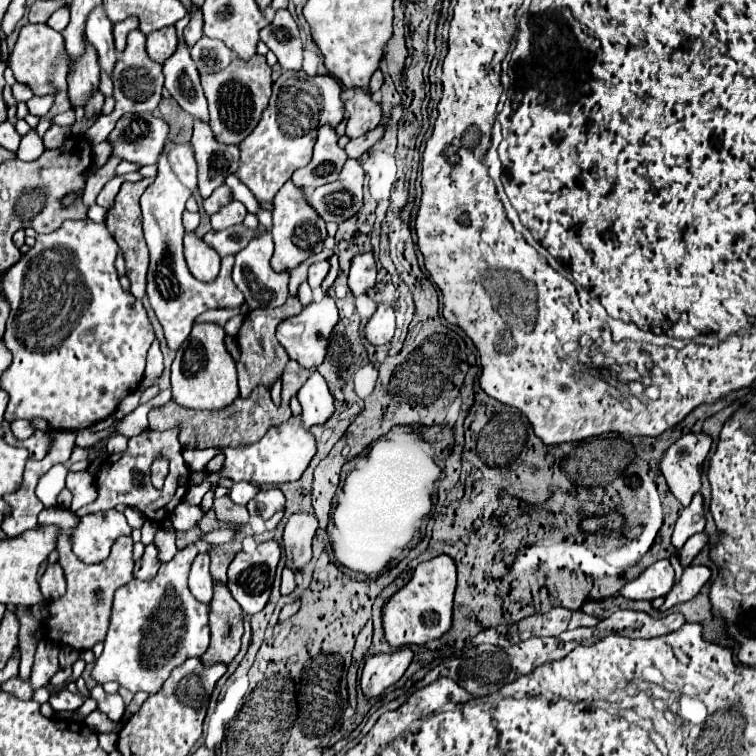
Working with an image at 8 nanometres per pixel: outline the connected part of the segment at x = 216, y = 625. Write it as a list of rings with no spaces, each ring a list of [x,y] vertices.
[[[214,581],[214,595],[210,603],[210,647],[200,657],[208,667],[212,663],[230,663],[240,651],[244,611],[238,607],[224,583]]]

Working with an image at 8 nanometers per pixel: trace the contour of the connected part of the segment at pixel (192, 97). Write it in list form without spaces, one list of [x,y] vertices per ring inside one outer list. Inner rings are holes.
[[[188,17],[176,23],[176,31],[180,35],[180,43],[176,53],[164,63],[164,87],[170,91],[174,101],[194,119],[208,121],[208,103],[202,93],[200,75],[196,71],[196,63],[190,57],[190,51],[182,39],[182,29],[188,25]]]

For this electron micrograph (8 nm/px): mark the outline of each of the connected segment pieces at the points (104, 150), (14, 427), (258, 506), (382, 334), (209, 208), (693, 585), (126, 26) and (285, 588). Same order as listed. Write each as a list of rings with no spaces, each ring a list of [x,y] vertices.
[[[106,140],[102,143],[93,146],[92,157],[93,163],[96,167],[102,167],[108,161],[112,152],[112,147],[110,143]]]
[[[16,419],[16,421],[12,421],[12,423],[10,423],[12,435],[14,435],[16,439],[28,439],[28,437],[34,433],[34,427],[30,427],[28,423],[30,423],[30,421],[26,421],[26,419]]]
[[[278,487],[272,489],[262,489],[258,495],[246,505],[250,515],[260,515],[262,519],[270,519],[276,511],[284,509],[284,495],[278,491]]]
[[[380,303],[376,313],[370,317],[366,325],[366,339],[372,345],[386,345],[394,337],[396,331],[396,313],[390,305]]]
[[[220,185],[208,199],[204,199],[204,211],[208,215],[216,213],[220,207],[228,205],[232,201],[232,191],[226,187],[226,185]]]
[[[686,567],[680,581],[674,583],[674,587],[670,589],[670,593],[666,595],[666,601],[662,603],[662,607],[658,609],[660,613],[664,613],[666,609],[682,603],[682,601],[690,601],[698,591],[700,587],[710,579],[710,569],[708,567]]]
[[[128,17],[128,19],[124,19],[124,21],[120,21],[120,23],[114,25],[112,33],[114,33],[114,47],[116,47],[118,53],[124,51],[124,47],[126,47],[126,35],[132,29],[138,29],[138,19],[136,17]]]
[[[284,569],[282,571],[282,585],[280,585],[280,593],[282,595],[288,595],[288,593],[292,593],[296,589],[296,581],[294,581],[294,571],[292,569]]]

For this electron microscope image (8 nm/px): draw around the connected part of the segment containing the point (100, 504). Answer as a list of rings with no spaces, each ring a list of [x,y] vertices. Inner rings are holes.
[[[146,429],[140,435],[128,439],[128,449],[120,453],[118,461],[114,461],[108,467],[106,475],[96,477],[96,485],[98,485],[96,501],[78,509],[76,515],[82,517],[88,513],[96,513],[96,511],[108,511],[122,503],[128,507],[136,507],[150,521],[164,521],[166,515],[170,517],[174,507],[184,501],[184,495],[190,487],[190,469],[186,467],[182,459],[182,449],[178,443],[178,429],[168,429],[168,431]],[[156,455],[164,455],[170,461],[170,473],[162,489],[154,489],[150,483],[150,465],[156,459]]]

